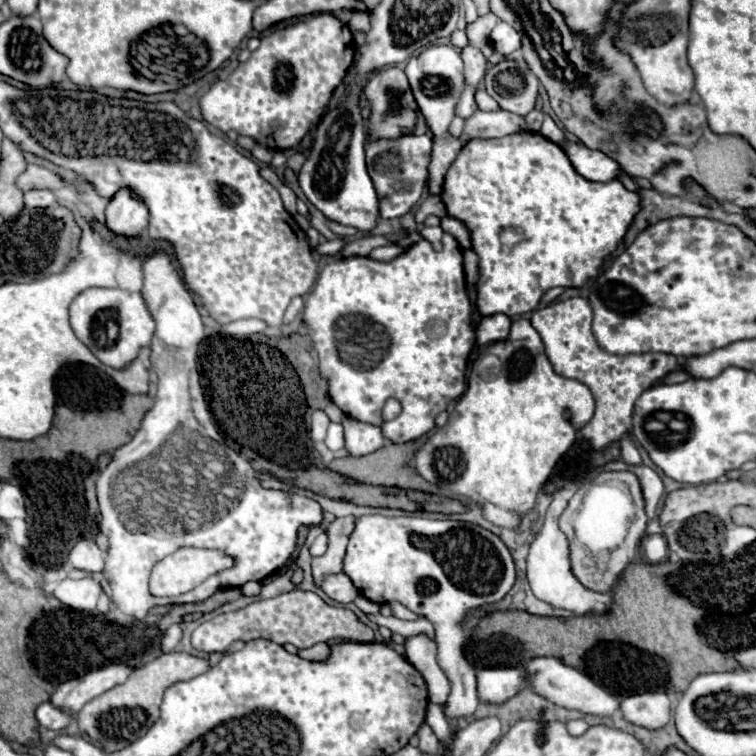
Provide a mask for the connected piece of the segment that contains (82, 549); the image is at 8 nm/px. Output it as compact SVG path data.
M79 540L69 552L69 560L81 572L101 574L105 566L105 552L101 552L93 540Z

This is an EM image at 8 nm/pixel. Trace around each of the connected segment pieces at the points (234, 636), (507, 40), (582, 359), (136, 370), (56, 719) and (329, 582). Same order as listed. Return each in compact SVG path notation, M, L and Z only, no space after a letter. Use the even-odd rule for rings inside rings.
M293 590L281 594L277 598L253 602L237 612L219 614L217 618L203 622L195 628L191 636L191 644L203 652L223 652L235 640L255 640L265 638L275 644L293 644L295 648L309 648L317 642L327 640L347 640L347 642L373 642L373 630L361 622L357 616L347 608L327 606L317 594L305 590ZM335 626L335 630L333 630Z
M501 20L491 32L491 46L501 54L509 54L509 52L517 50L521 46L517 30L513 30L513 26L509 26L507 22Z
M569 298L543 308L537 308L531 316L533 328L545 342L545 352L557 374L583 382L595 398L595 414L589 424L579 428L579 436L585 438L593 450L605 450L623 436L633 434L631 414L635 400L667 374L677 370L677 358L663 352L643 354L609 354L599 346L591 330L593 308L587 298Z
M149 348L141 350L139 358L133 360L127 368L115 370L113 380L115 380L123 390L127 390L127 392L131 392L131 394L145 394L147 388L149 388L149 368L151 368L149 354L151 354Z
M43 702L37 708L37 720L43 728L49 730L63 730L71 724L73 714L65 714L65 710L57 710L57 706L53 706L51 702Z
M341 572L341 574L335 574L333 578L327 578L327 580L323 582L323 592L325 592L329 598L341 602L341 604L355 602L355 598L359 596L357 588L355 588L353 582L349 580L349 576L343 574L343 572Z

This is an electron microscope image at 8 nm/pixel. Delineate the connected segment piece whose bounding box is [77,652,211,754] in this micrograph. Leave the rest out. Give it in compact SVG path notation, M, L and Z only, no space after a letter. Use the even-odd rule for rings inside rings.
M169 652L161 654L157 660L137 668L125 684L119 684L101 696L93 698L83 706L83 710L77 714L81 734L87 736L91 742L99 744L107 754L123 750L125 746L133 744L143 736L159 718L159 706L163 700L163 692L181 680L191 680L211 668L209 660L197 658L187 652Z

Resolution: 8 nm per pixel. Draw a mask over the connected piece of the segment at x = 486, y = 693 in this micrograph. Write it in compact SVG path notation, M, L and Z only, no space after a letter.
M487 668L477 672L479 700L501 704L525 686L523 668Z

